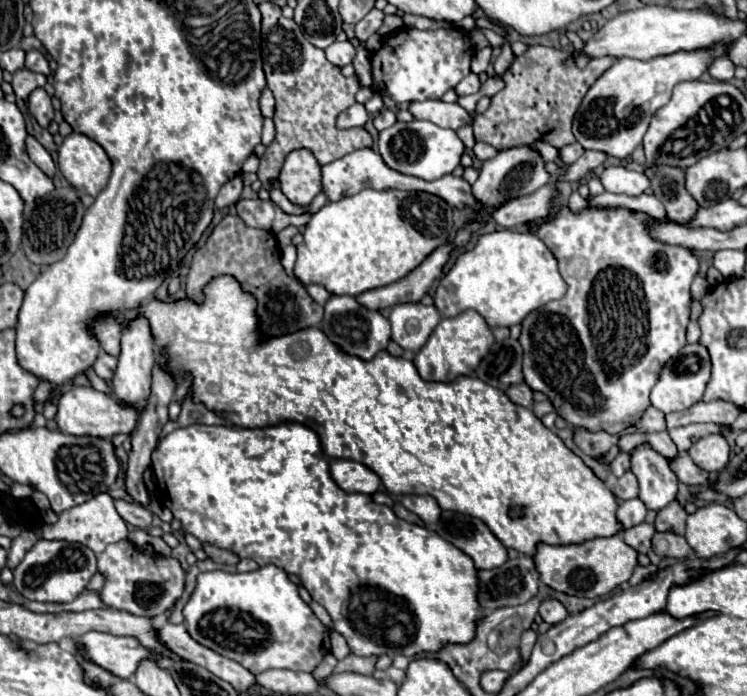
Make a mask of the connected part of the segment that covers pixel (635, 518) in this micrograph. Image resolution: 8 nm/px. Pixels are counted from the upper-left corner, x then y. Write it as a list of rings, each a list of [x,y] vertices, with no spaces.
[[[636,497],[636,499],[630,499],[630,501],[622,501],[620,503],[620,509],[618,509],[618,521],[622,523],[624,529],[632,527],[632,525],[638,525],[644,521],[646,517],[646,505]]]

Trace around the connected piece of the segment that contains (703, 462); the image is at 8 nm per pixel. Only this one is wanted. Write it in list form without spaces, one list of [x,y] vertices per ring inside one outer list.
[[[708,435],[708,437],[698,439],[688,449],[688,455],[700,469],[704,469],[708,473],[716,473],[728,465],[730,447],[722,435]]]

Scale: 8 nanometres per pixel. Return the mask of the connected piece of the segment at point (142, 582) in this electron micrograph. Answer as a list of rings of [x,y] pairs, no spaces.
[[[126,539],[108,545],[108,549],[98,557],[98,569],[104,573],[106,583],[100,591],[104,603],[118,611],[128,611],[134,615],[156,617],[162,615],[166,609],[172,609],[176,599],[182,595],[184,589],[184,569],[172,557],[146,557],[146,563],[140,563],[136,557],[136,547]]]

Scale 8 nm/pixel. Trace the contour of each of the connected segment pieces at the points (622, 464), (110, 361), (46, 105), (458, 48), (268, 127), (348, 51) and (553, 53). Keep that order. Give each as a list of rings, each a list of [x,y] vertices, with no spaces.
[[[618,453],[618,457],[610,463],[610,471],[616,477],[622,477],[630,469],[630,455],[628,453]]]
[[[102,351],[96,359],[96,363],[92,365],[92,369],[96,371],[98,377],[102,377],[104,381],[110,381],[112,375],[114,375],[114,369],[116,369],[116,357],[108,355],[106,351]]]
[[[34,89],[30,99],[28,99],[28,109],[34,115],[34,119],[40,123],[40,127],[48,127],[50,121],[54,119],[54,107],[44,89]]]
[[[402,27],[398,33],[384,37],[382,49],[372,55],[374,89],[398,103],[440,99],[470,73],[470,59],[472,49],[458,29],[420,31],[416,27]]]
[[[265,118],[263,122],[263,129],[262,129],[262,136],[261,136],[261,142],[265,146],[268,146],[275,137],[275,125],[273,122],[273,119]]]
[[[334,41],[334,43],[326,49],[326,59],[328,59],[332,65],[336,65],[336,67],[346,67],[346,65],[350,65],[352,59],[354,59],[354,55],[356,55],[356,49],[354,49],[354,45],[352,45],[350,41],[344,41],[344,43]]]
[[[530,45],[526,53],[514,57],[510,67],[500,75],[504,79],[504,89],[492,97],[490,107],[476,117],[474,137],[484,141],[494,149],[506,149],[508,145],[522,145],[532,141],[548,141],[554,147],[564,147],[574,143],[572,121],[574,115],[592,87],[592,83],[614,63],[614,57],[590,59],[586,69],[578,69],[576,63],[568,61],[566,51],[552,47]]]

